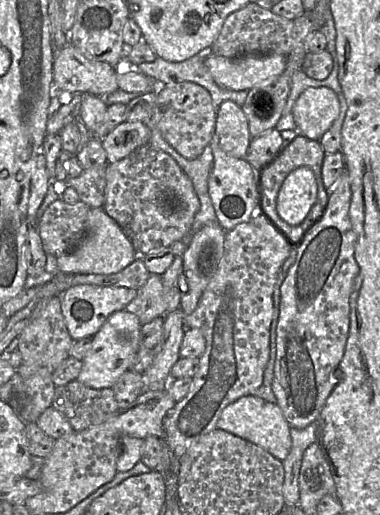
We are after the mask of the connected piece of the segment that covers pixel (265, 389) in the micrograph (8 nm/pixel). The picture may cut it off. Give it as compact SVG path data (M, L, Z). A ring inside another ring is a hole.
M279 272L277 282L274 287L274 293L273 293L274 315L270 328L270 358L264 371L262 385L258 389L253 391L253 395L271 403L277 403L277 399L272 390L272 382L274 377L274 365L276 357L276 329L278 325L279 312L280 312L280 287L282 285L281 282L285 274L286 273Z

